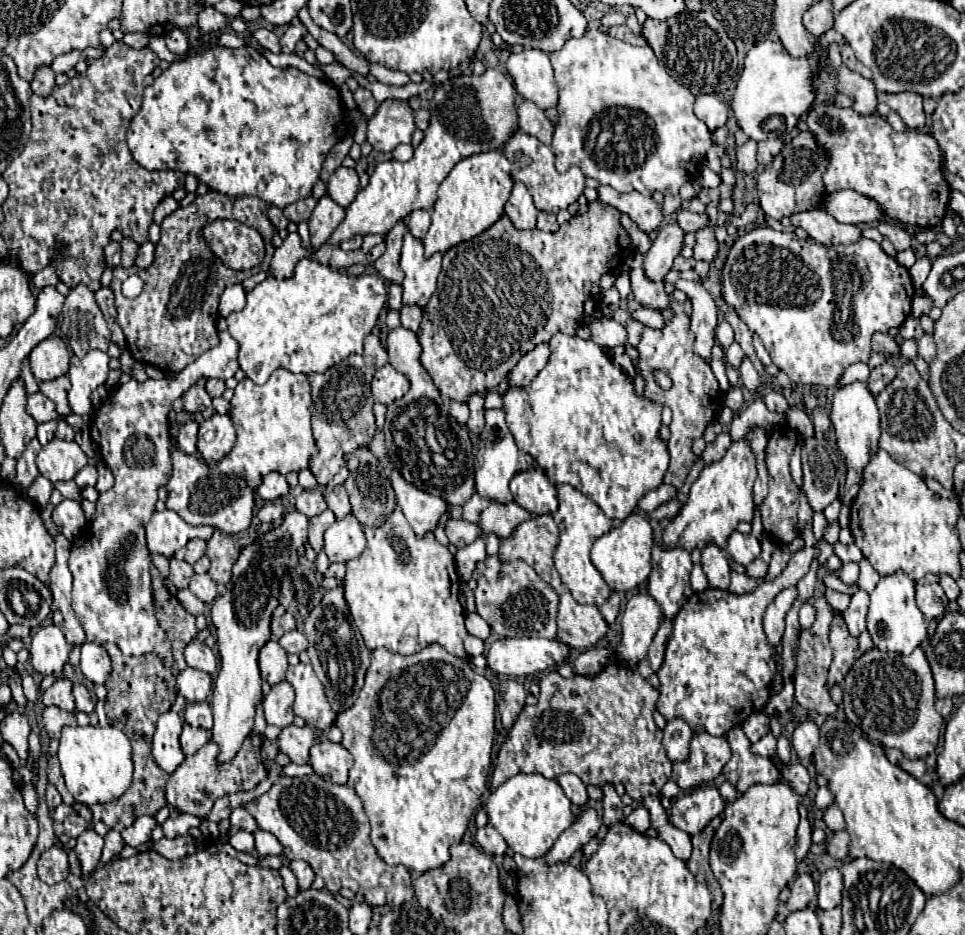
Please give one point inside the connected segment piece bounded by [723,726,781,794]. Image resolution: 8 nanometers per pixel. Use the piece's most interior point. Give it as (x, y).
(744, 769)

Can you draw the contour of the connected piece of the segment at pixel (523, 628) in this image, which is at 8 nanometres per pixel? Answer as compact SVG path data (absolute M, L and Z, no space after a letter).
M489 556L477 564L473 570L477 580L475 602L477 612L489 622L489 626L503 638L519 636L537 636L537 638L555 638L557 636L557 606L559 598L555 590L523 560L501 562L497 556Z

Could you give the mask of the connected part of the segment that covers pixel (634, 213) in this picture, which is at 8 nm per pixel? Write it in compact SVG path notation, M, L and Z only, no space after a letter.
M599 186L597 194L597 200L601 204L613 206L619 212L627 214L645 232L653 232L663 220L661 206L651 196L645 196L641 192L617 192L611 186Z

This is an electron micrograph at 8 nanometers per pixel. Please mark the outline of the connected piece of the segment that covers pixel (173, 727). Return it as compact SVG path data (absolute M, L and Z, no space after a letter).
M169 710L159 716L157 730L153 736L153 758L159 768L163 768L167 774L173 774L175 768L185 760L181 746L179 746L179 734L181 734L183 718Z

